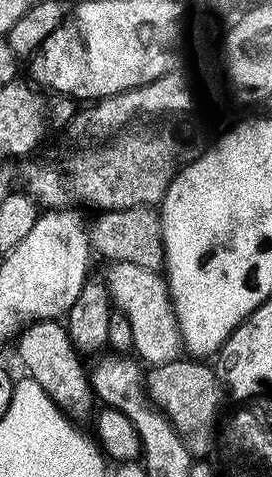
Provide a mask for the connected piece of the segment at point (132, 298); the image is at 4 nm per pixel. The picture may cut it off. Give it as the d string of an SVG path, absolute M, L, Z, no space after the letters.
M116 261L108 264L106 268L105 282L110 304L123 314L131 328L131 347L134 356L148 366L176 360L181 353L179 323L171 307L171 295L166 280L156 270L137 267L133 263Z

